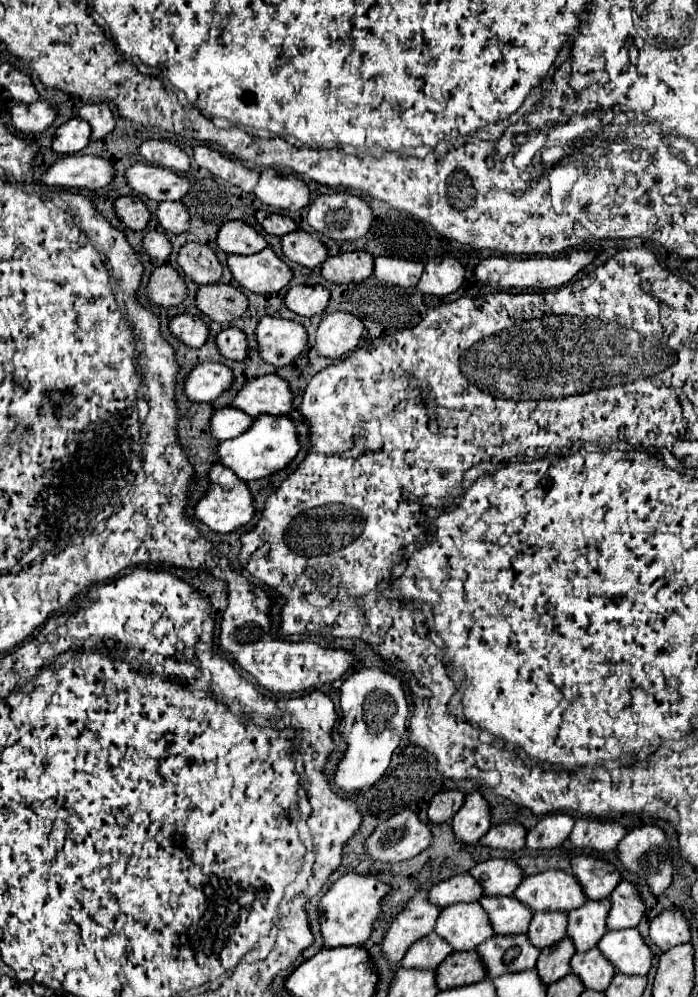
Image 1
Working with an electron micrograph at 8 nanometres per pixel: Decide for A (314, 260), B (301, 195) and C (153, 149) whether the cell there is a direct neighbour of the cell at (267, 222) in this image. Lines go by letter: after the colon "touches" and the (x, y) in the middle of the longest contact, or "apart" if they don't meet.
A: touches (290, 232)
B: touches (281, 212)
C: apart

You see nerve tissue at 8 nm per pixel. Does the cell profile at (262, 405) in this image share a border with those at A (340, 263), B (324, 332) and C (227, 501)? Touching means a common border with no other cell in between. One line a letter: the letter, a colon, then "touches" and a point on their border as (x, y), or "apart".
A: apart
B: apart
C: apart

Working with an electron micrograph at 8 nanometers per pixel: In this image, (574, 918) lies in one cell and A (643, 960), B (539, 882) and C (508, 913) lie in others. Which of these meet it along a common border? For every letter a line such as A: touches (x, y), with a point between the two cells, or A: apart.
A: touches (600, 938)
B: touches (577, 908)
C: apart

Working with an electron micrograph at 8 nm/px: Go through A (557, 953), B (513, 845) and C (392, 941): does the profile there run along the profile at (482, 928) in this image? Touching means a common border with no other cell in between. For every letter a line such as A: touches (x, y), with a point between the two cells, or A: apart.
A: apart
B: apart
C: touches (436, 920)

